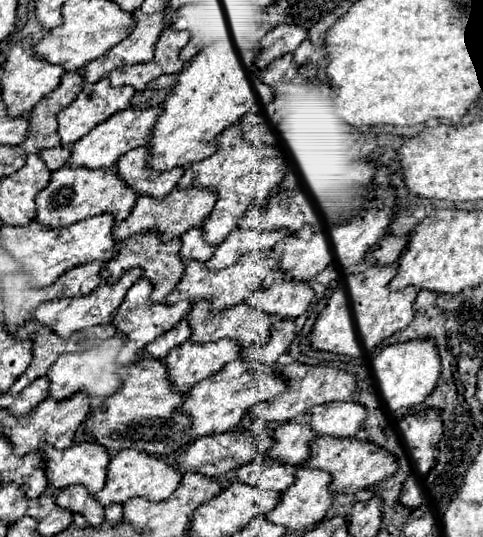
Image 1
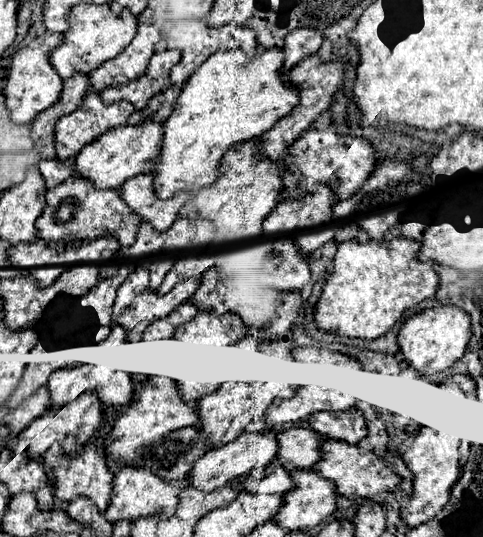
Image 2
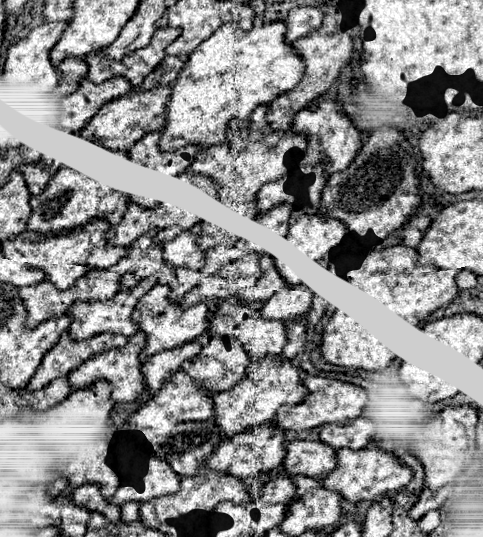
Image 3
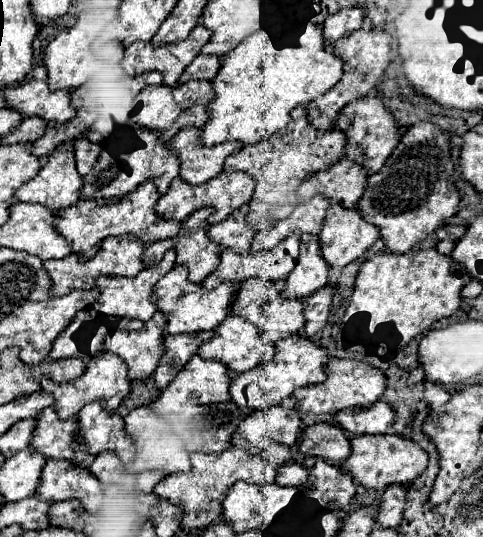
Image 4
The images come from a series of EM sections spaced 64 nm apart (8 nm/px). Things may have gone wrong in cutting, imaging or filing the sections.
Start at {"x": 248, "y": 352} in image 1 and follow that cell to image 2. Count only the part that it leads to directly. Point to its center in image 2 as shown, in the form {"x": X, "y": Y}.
{"x": 288, "y": 312}

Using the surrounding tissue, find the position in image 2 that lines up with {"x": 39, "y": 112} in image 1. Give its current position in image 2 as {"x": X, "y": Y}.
{"x": 34, "y": 125}

